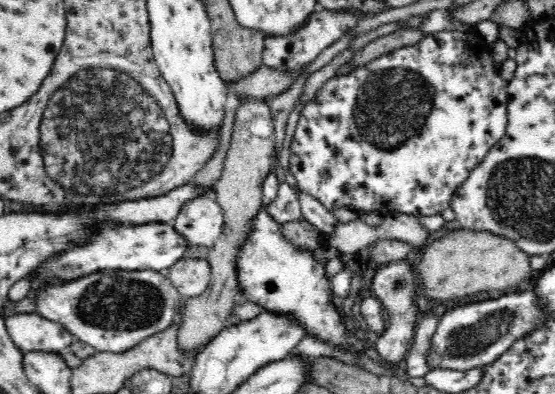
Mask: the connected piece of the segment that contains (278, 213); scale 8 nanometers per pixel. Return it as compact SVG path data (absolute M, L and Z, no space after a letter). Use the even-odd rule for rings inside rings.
M285 183L280 184L276 197L266 201L265 210L272 216L274 222L282 224L286 221L298 221L303 217L301 205L297 196L297 189Z

